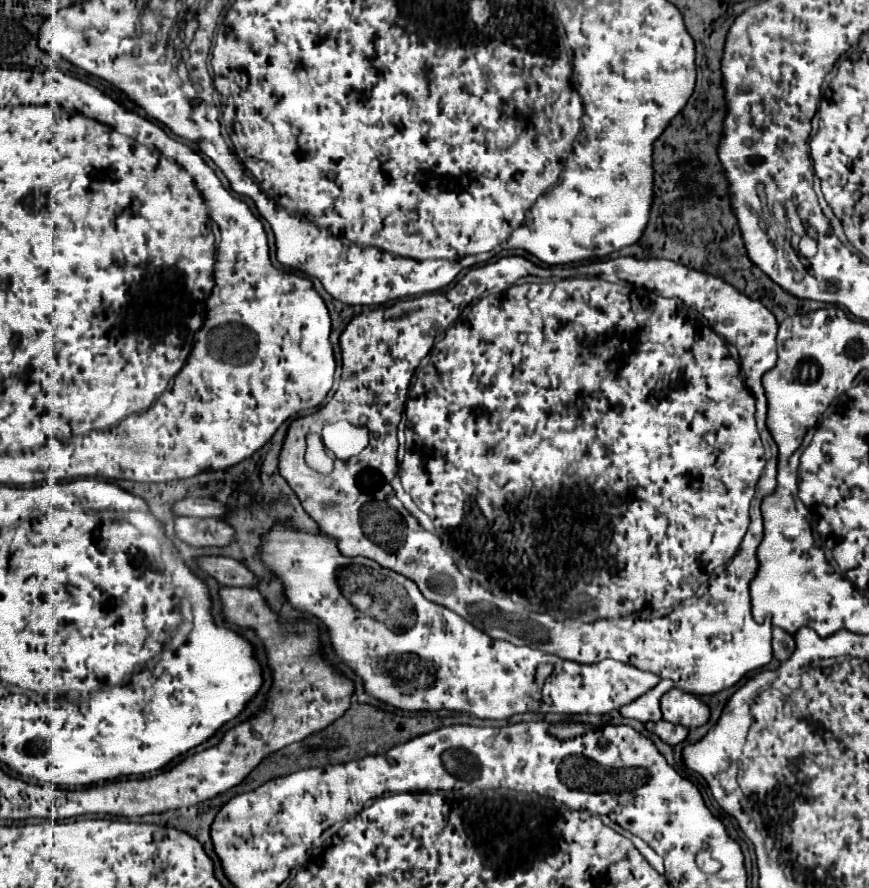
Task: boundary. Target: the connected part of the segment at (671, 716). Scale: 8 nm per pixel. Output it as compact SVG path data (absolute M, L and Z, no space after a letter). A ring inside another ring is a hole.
M672 688L660 700L664 720L672 724L682 724L686 728L704 726L710 720L710 708L694 694L688 694L680 688Z

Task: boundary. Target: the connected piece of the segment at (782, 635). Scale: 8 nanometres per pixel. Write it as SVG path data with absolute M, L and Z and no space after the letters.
M774 628L772 632L772 650L774 650L774 658L780 662L786 662L792 652L794 652L796 644L794 644L794 636L784 632L782 628Z

